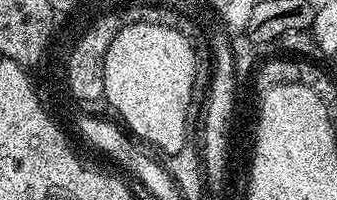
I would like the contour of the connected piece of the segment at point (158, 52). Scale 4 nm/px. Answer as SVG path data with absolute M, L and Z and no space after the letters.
M138 27L125 29L125 34L116 30L101 67L101 83L103 96L109 101L112 112L122 117L120 120L134 138L150 141L165 155L176 149L181 141L181 101L189 101L189 48L170 29Z

